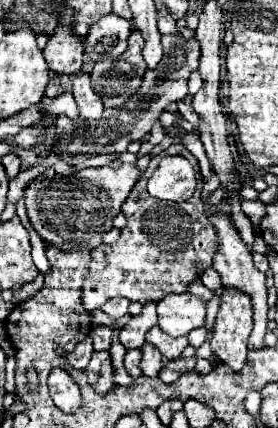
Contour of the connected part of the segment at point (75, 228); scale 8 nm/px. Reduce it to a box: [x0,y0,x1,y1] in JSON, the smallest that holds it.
[24,160,140,252]

